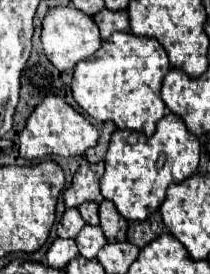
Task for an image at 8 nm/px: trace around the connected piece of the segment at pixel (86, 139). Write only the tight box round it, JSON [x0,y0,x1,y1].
[20,95,98,159]

